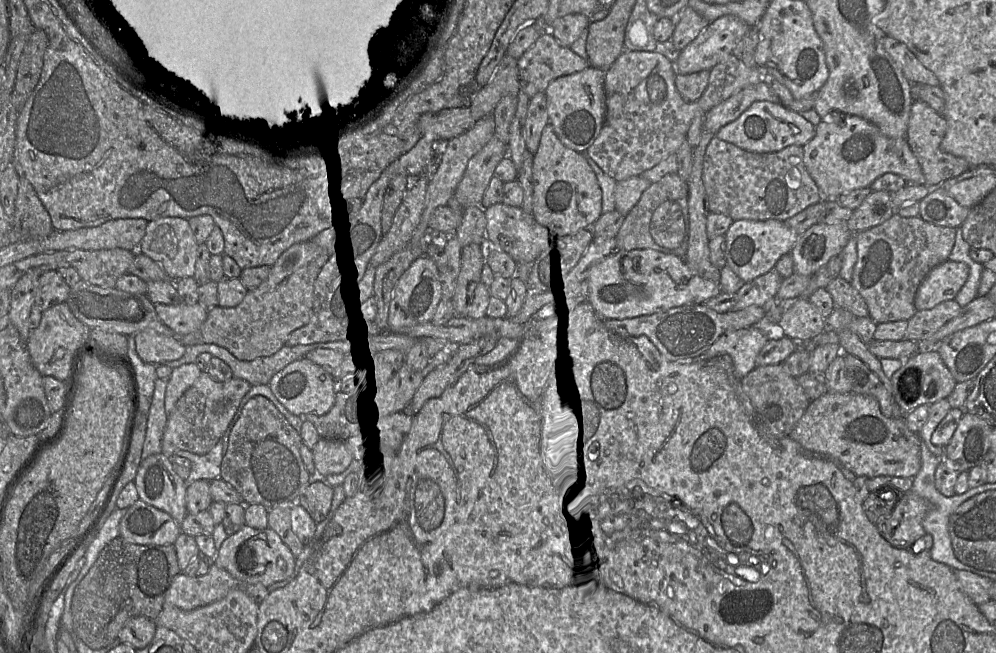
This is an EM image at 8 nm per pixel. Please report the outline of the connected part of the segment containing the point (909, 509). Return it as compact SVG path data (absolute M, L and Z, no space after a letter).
M912 492L903 493L891 512L878 520L876 527L893 547L909 549L926 534L923 519L929 510L930 504L926 499Z

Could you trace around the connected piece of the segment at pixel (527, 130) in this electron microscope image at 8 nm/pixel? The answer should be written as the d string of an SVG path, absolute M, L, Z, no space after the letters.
M539 92L529 99L523 137L526 149L535 154L544 127L549 123L545 92Z

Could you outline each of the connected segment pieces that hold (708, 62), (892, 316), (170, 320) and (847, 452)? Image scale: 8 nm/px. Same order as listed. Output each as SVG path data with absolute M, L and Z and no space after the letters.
M726 15L710 22L700 34L689 43L679 54L674 63L677 73L691 74L702 70L710 70L730 56L742 37L751 29L739 18Z
M894 214L886 222L856 234L857 261L852 286L865 300L869 317L876 323L908 321L916 313L914 298L927 274L948 260L956 228L937 226L921 217Z
M181 302L176 305L154 304L158 318L178 335L188 335L200 329L208 314L200 303L188 305Z
M827 391L811 401L788 435L803 448L837 458L856 476L913 478L921 468L918 435L910 432L904 417L887 418L871 395Z

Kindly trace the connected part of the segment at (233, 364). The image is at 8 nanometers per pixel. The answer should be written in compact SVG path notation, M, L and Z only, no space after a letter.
M346 339L338 340L334 342L325 342L325 343L316 343L311 345L297 345L297 346L288 346L284 345L279 351L275 354L267 357L257 358L251 361L241 361L237 359L234 355L232 355L227 349L220 347L216 344L197 344L197 345L190 345L186 346L186 350L184 355L178 359L173 361L167 361L164 365L174 369L184 364L195 363L197 357L205 352L210 353L212 356L218 357L224 362L226 362L233 373L233 377L243 379L249 382L251 385L268 385L271 379L275 374L280 372L290 363L300 360L306 356L306 354L312 350L323 348L323 349L332 349L337 350L339 352L348 352L349 341Z

